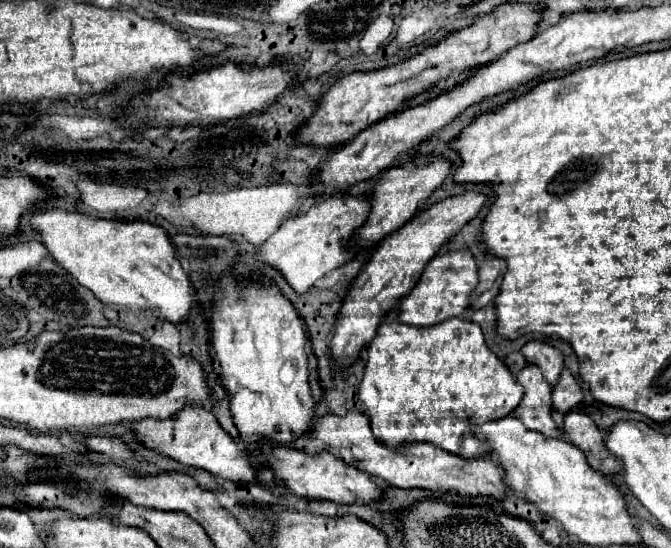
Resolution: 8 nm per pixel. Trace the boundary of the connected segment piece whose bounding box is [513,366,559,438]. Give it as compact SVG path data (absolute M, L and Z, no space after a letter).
M535 366L523 368L517 374L517 380L525 388L525 396L519 408L513 412L513 416L517 416L531 430L543 432L545 436L551 436L551 438L559 438L559 426L551 418L553 386L549 382L545 384L543 374Z

